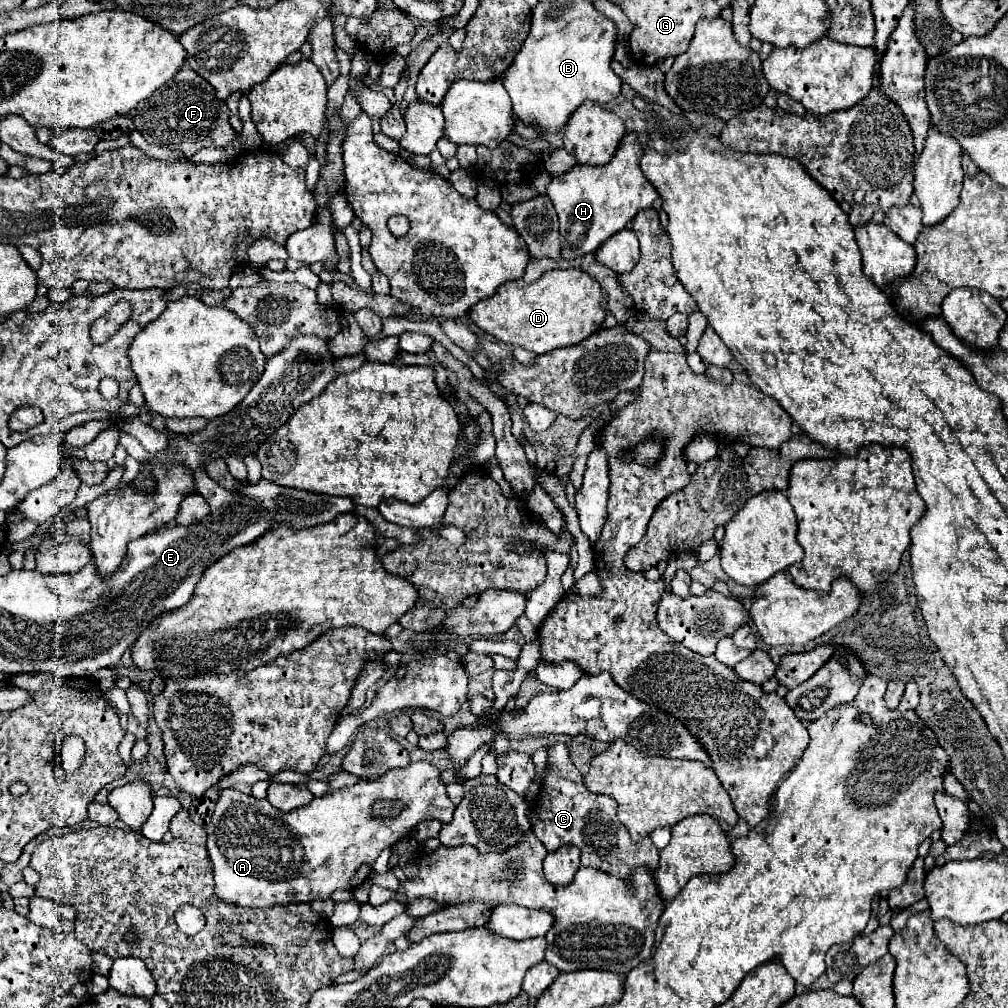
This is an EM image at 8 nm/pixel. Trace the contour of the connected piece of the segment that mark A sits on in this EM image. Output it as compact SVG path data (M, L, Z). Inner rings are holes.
M411 762L405 768L385 772L377 780L361 780L353 786L327 792L325 796L291 812L280 812L271 808L267 800L257 800L251 794L227 788L221 792L213 818L207 826L207 850L215 874L215 894L229 904L245 908L327 900L337 888L351 890L363 884L377 856L387 846L409 836L419 822L439 820L449 824L453 820L453 812L455 804L447 796L441 772L429 762Z

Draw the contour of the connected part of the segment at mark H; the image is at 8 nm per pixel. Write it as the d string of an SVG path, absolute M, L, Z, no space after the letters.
M627 134L609 164L575 164L569 172L551 180L547 186L547 196L551 198L559 216L561 258L575 260L585 254L593 254L615 232L623 230L627 222L637 216L637 212L651 208L651 204L657 200L657 192L651 188L649 180L639 168L641 156L643 148L637 142L637 136Z

